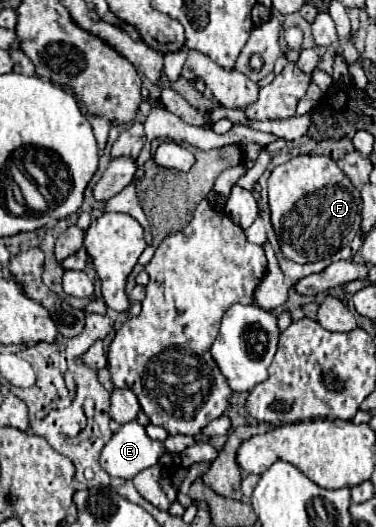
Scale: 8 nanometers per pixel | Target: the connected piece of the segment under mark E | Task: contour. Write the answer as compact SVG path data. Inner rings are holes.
M136 420L120 426L118 432L100 450L100 466L114 478L134 478L144 468L158 464L164 454L164 446L158 440L148 438L144 426Z

